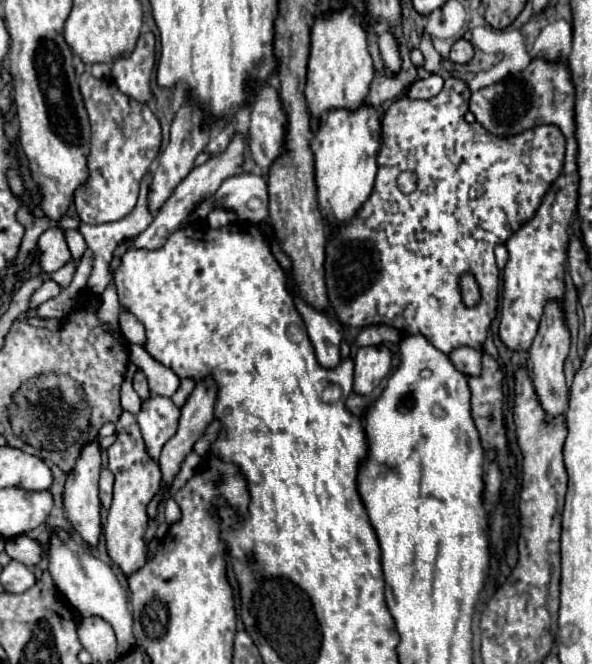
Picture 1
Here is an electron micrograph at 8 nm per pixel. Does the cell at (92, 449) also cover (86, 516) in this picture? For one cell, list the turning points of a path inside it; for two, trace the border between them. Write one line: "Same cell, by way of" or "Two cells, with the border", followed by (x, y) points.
Same cell, by way of (84, 480)

